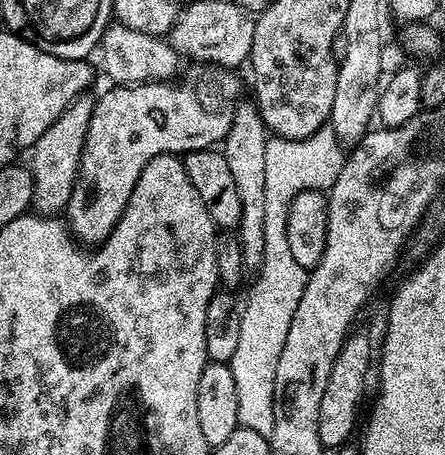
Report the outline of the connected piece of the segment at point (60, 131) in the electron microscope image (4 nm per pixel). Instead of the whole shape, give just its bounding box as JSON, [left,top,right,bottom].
[30,95,93,217]

